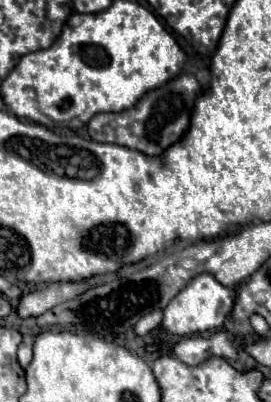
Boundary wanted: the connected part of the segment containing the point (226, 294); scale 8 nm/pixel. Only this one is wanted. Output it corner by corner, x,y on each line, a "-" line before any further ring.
202,273
194,277
164,309
162,317
162,329
172,333
172,335
194,335
194,333
204,333
222,327
226,315
232,311
236,299
236,291
220,285
212,275

